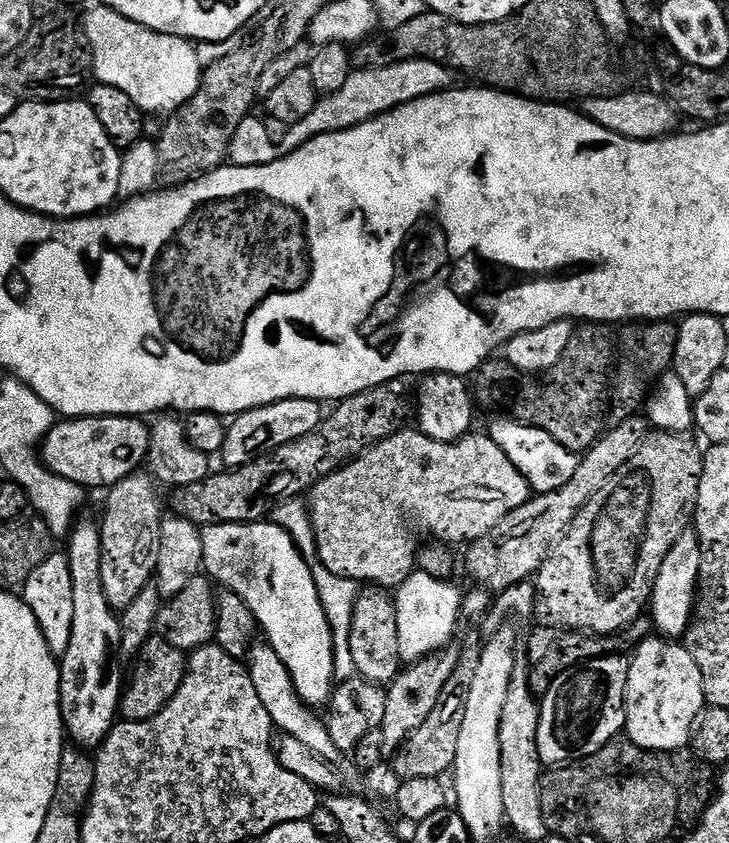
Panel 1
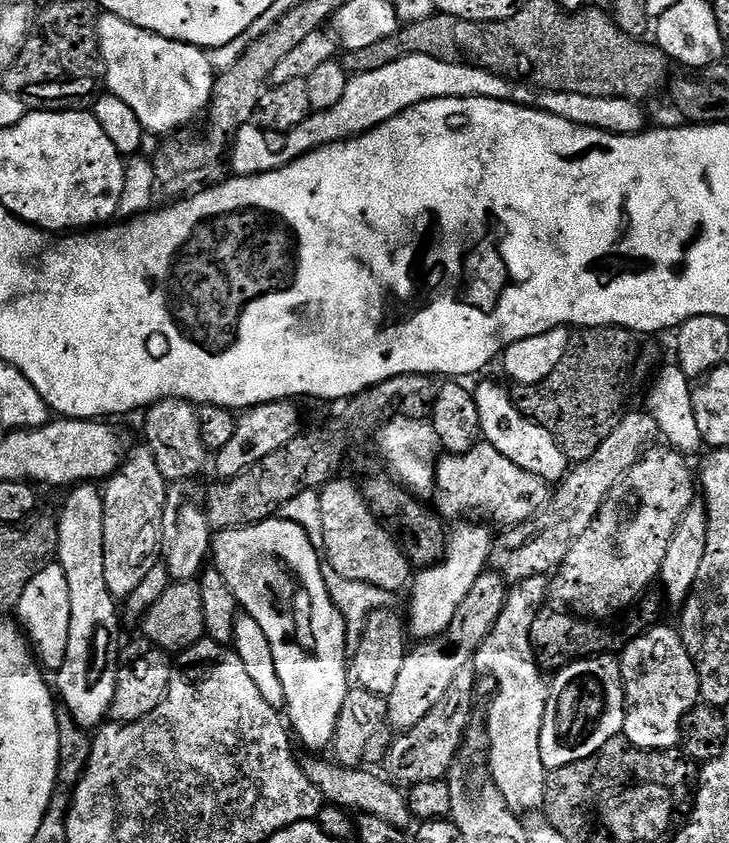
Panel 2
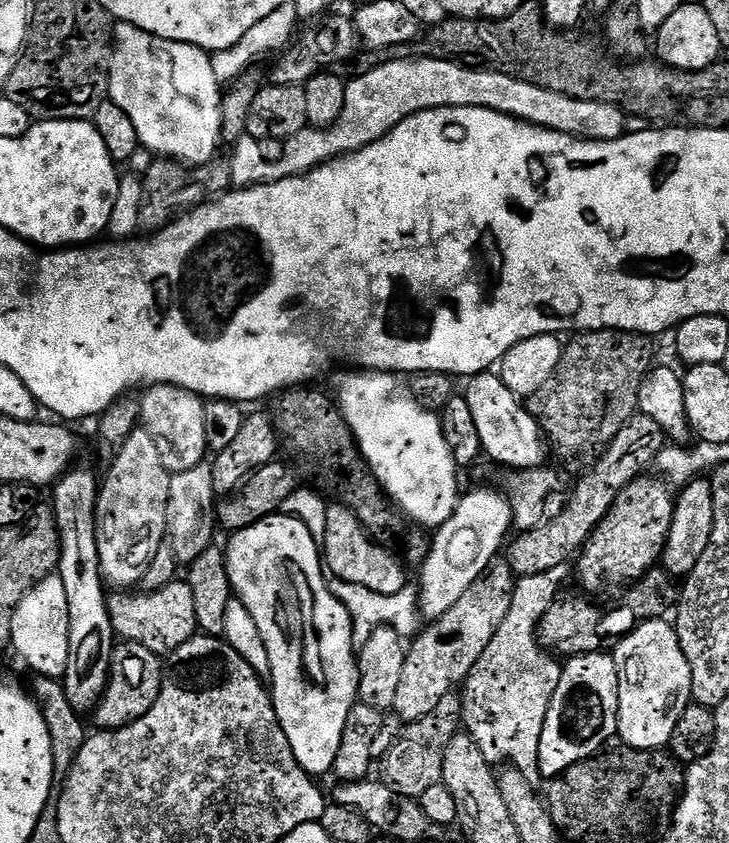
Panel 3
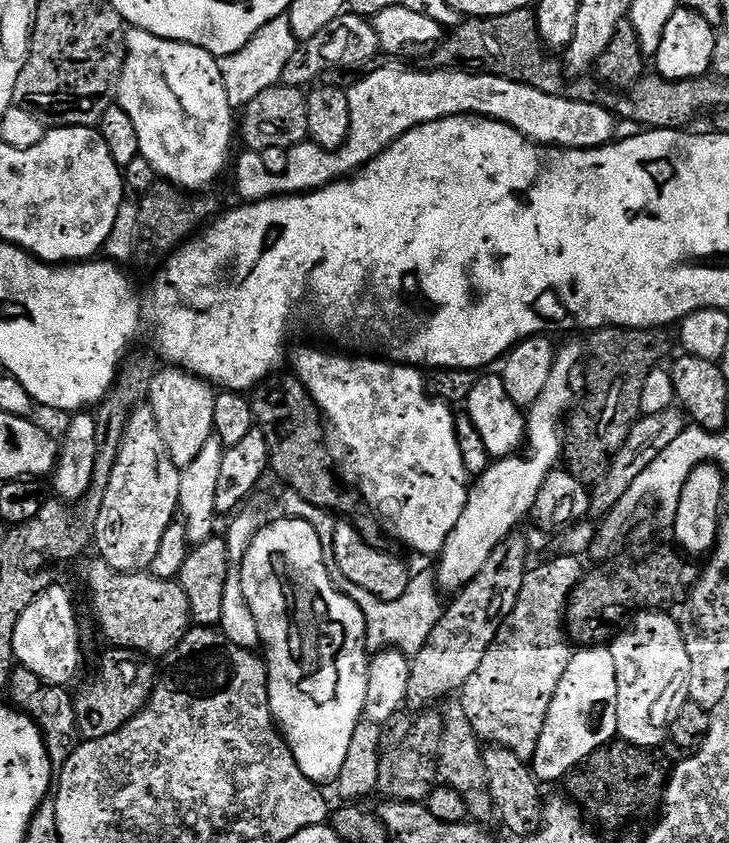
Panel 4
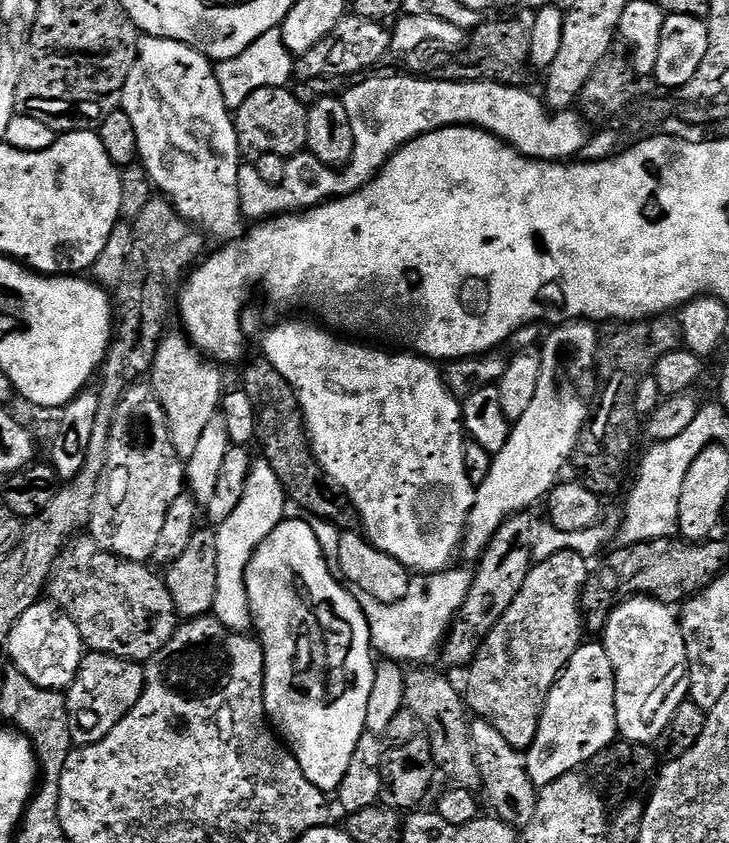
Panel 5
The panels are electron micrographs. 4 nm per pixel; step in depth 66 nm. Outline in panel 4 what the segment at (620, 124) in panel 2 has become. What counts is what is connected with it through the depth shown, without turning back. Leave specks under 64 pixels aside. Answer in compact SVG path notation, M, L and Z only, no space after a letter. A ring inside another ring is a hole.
M380 68L377 72L372 72L369 76L364 76L360 81L357 82L353 88L347 89L348 100L350 102L350 134L346 138L346 142L335 152L326 151L311 140L304 141L300 144L296 144L294 147L288 149L287 156L287 168L282 175L276 175L266 167L266 162L263 161L262 156L258 152L251 150L241 151L241 156L237 155L234 160L234 168L236 164L236 190L240 194L240 200L249 203L256 203L259 200L267 200L272 196L278 195L293 195L301 192L312 192L314 189L323 188L327 184L331 184L335 180L349 177L352 173L359 171L364 165L369 164L374 158L378 158L389 148L394 141L398 138L402 138L402 134L406 134L410 130L418 127L419 124L425 124L426 122L432 122L434 120L441 120L442 118L450 118L451 116L487 116L490 120L501 120L503 124L508 124L514 130L519 132L526 137L528 140L534 140L538 144L546 144L549 146L555 146L557 148L601 148L603 144L613 143L617 139L618 133L616 133L616 120L617 117L607 112L606 109L600 105L600 102L589 102L586 100L574 100L569 98L567 95L561 94L555 96L554 94L546 94L542 90L534 90L534 86L526 86L525 84L519 84L513 80L507 80L501 76L484 76L481 72L465 72L463 70L435 70L436 72L411 72L408 68Z

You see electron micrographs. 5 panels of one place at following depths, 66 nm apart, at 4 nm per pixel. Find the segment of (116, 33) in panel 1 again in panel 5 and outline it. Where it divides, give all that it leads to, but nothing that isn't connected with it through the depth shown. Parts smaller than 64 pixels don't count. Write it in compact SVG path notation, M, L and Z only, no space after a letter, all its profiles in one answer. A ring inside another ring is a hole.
M144 36L138 46L134 70L130 70L130 78L126 78L120 103L130 122L134 122L134 134L138 134L139 159L142 164L144 160L149 178L164 191L161 193L172 201L176 211L185 220L195 222L201 233L209 237L217 236L220 242L231 241L241 231L238 174L242 157L236 122L223 100L213 61L189 44L157 36Z

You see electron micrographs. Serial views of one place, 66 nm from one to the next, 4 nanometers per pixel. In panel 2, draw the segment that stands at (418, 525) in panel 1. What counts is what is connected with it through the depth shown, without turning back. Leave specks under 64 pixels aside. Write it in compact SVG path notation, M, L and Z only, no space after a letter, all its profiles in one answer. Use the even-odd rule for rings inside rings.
M487 442L476 444L466 454L441 455L435 468L435 507L444 518L468 516L473 512L476 516L489 516L496 524L504 524L500 526L511 526L539 516L550 500L547 480L522 470L522 466L514 466L510 458L498 454L498 450ZM333 478L319 489L321 500L323 555L329 569L354 582L369 583L389 594L409 587L410 565L399 546L397 537L389 532L368 509L359 487L348 480Z

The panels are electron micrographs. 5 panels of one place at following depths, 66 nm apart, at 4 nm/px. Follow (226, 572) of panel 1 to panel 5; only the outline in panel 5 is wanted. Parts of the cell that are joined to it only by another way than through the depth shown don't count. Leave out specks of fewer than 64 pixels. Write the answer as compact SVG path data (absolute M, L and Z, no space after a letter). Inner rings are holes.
M281 520L266 542L258 546L246 570L246 594L250 598L254 632L264 648L264 711L267 719L286 741L308 781L319 792L335 793L342 778L346 778L354 746L358 746L358 738L362 738L366 730L366 702L370 699L376 673L367 618L347 587L331 577L322 546L307 520Z

